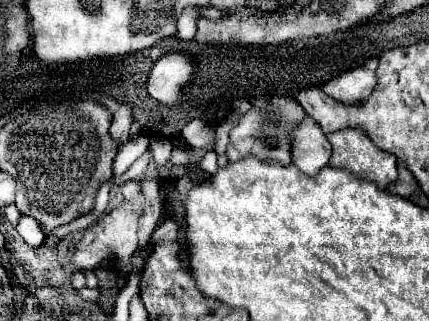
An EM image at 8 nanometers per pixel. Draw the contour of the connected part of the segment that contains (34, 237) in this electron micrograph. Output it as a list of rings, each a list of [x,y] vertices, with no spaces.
[[[20,214],[20,218],[18,218],[18,224],[16,224],[16,230],[18,230],[18,234],[20,234],[20,236],[22,236],[26,242],[28,242],[28,245],[34,248],[45,244],[45,235],[41,231],[37,221],[34,220],[34,218],[30,218],[30,216],[24,216],[24,214]]]

